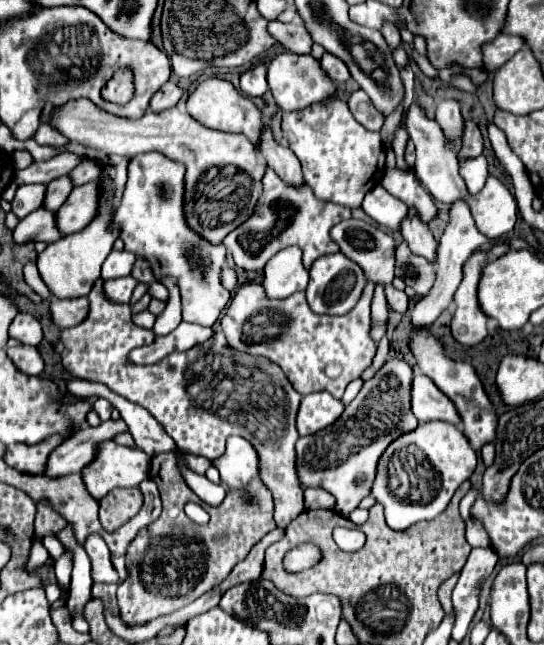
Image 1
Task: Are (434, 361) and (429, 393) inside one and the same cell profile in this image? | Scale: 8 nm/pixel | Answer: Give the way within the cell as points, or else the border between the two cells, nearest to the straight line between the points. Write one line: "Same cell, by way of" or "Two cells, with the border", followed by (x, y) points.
Two cells, with the border (417, 371), (431, 378), (435, 386), (453, 402), (460, 416), (459, 426)

